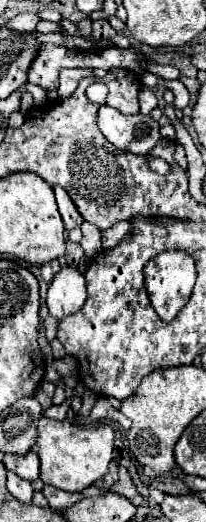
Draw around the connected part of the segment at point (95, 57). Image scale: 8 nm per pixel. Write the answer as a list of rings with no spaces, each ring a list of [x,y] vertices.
[[[43,44],[29,70],[29,82],[43,90],[59,88],[59,72],[63,68],[127,68],[137,70],[137,56],[131,50],[71,50],[57,44]]]

